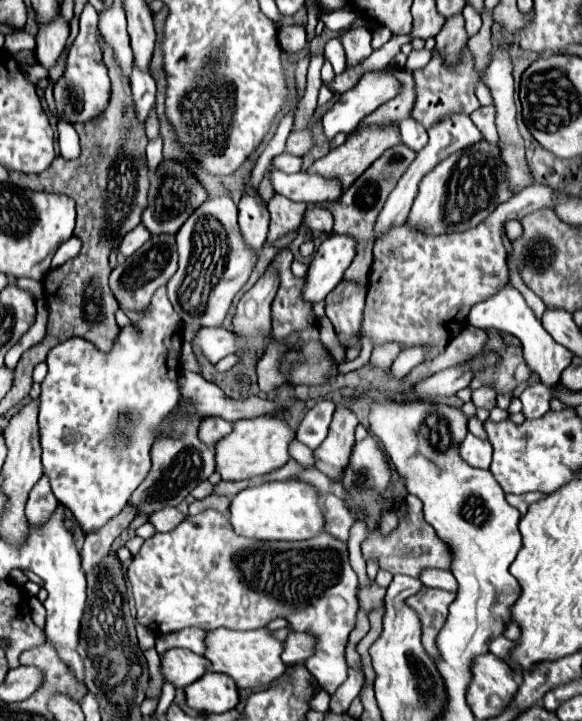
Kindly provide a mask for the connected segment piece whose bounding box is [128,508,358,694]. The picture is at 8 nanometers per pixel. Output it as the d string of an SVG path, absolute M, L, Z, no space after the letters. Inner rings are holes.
M208 508L198 516L186 516L186 520L182 520L174 530L144 540L140 552L128 566L128 582L136 602L136 620L156 634L170 634L190 626L206 632L222 626L252 630L268 626L274 618L286 618L292 624L292 630L318 636L316 654L304 662L318 684L322 684L328 694L334 694L346 680L348 666L344 646L356 622L358 578L350 568L346 544L328 532L302 542L244 538L234 532L224 514Z

